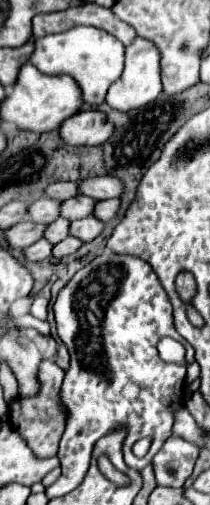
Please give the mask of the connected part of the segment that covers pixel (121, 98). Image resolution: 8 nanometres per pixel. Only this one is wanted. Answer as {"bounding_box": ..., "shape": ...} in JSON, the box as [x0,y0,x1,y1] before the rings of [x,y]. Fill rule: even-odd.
{"bounding_box":[106,38,162,112],"shape":[[[136,38],[130,46],[126,46],[126,66],[122,76],[110,86],[108,96],[106,96],[106,104],[114,110],[120,112],[128,112],[132,108],[140,108],[152,100],[156,100],[156,96],[162,92],[162,84],[160,84],[160,54],[158,48],[144,38]]]}

